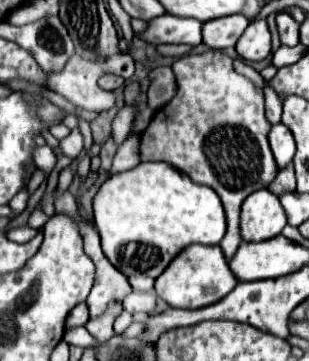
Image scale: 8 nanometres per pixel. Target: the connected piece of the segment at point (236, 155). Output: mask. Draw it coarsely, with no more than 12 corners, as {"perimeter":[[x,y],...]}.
{"perimeter":[[220,50],[172,64],[178,94],[138,136],[222,200],[240,206],[278,168],[264,94]]}

